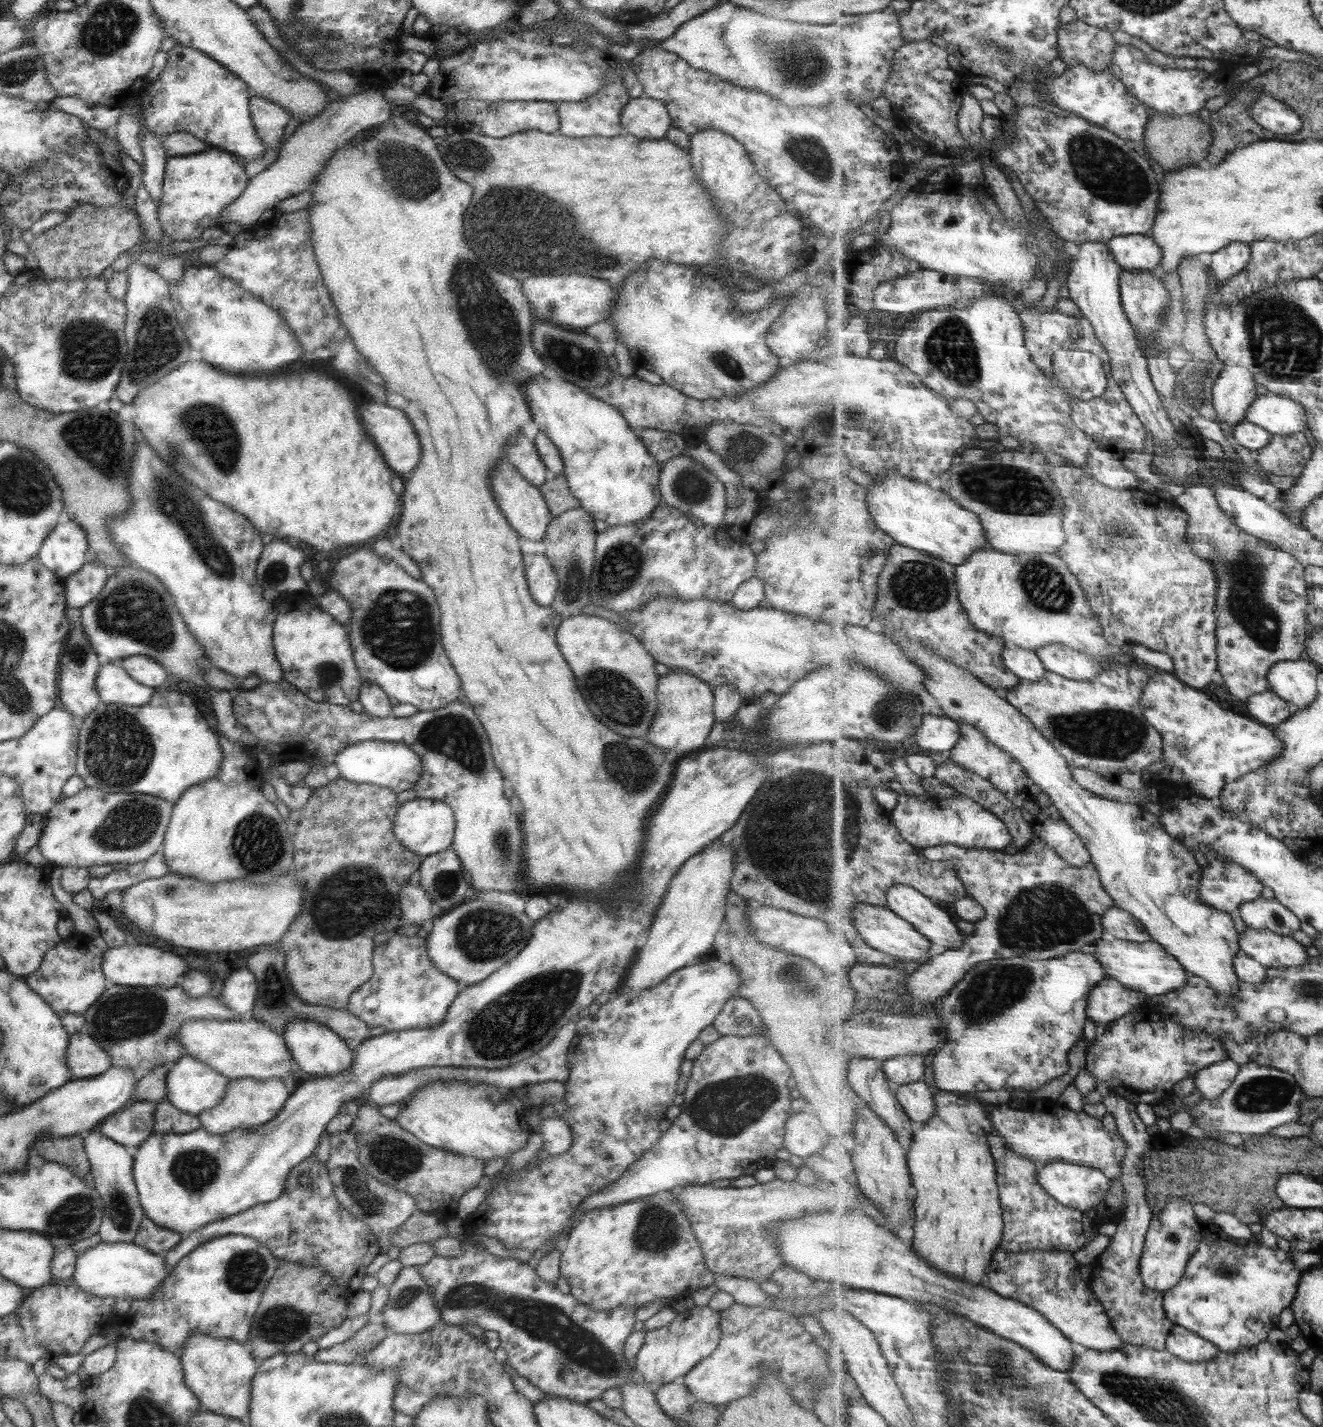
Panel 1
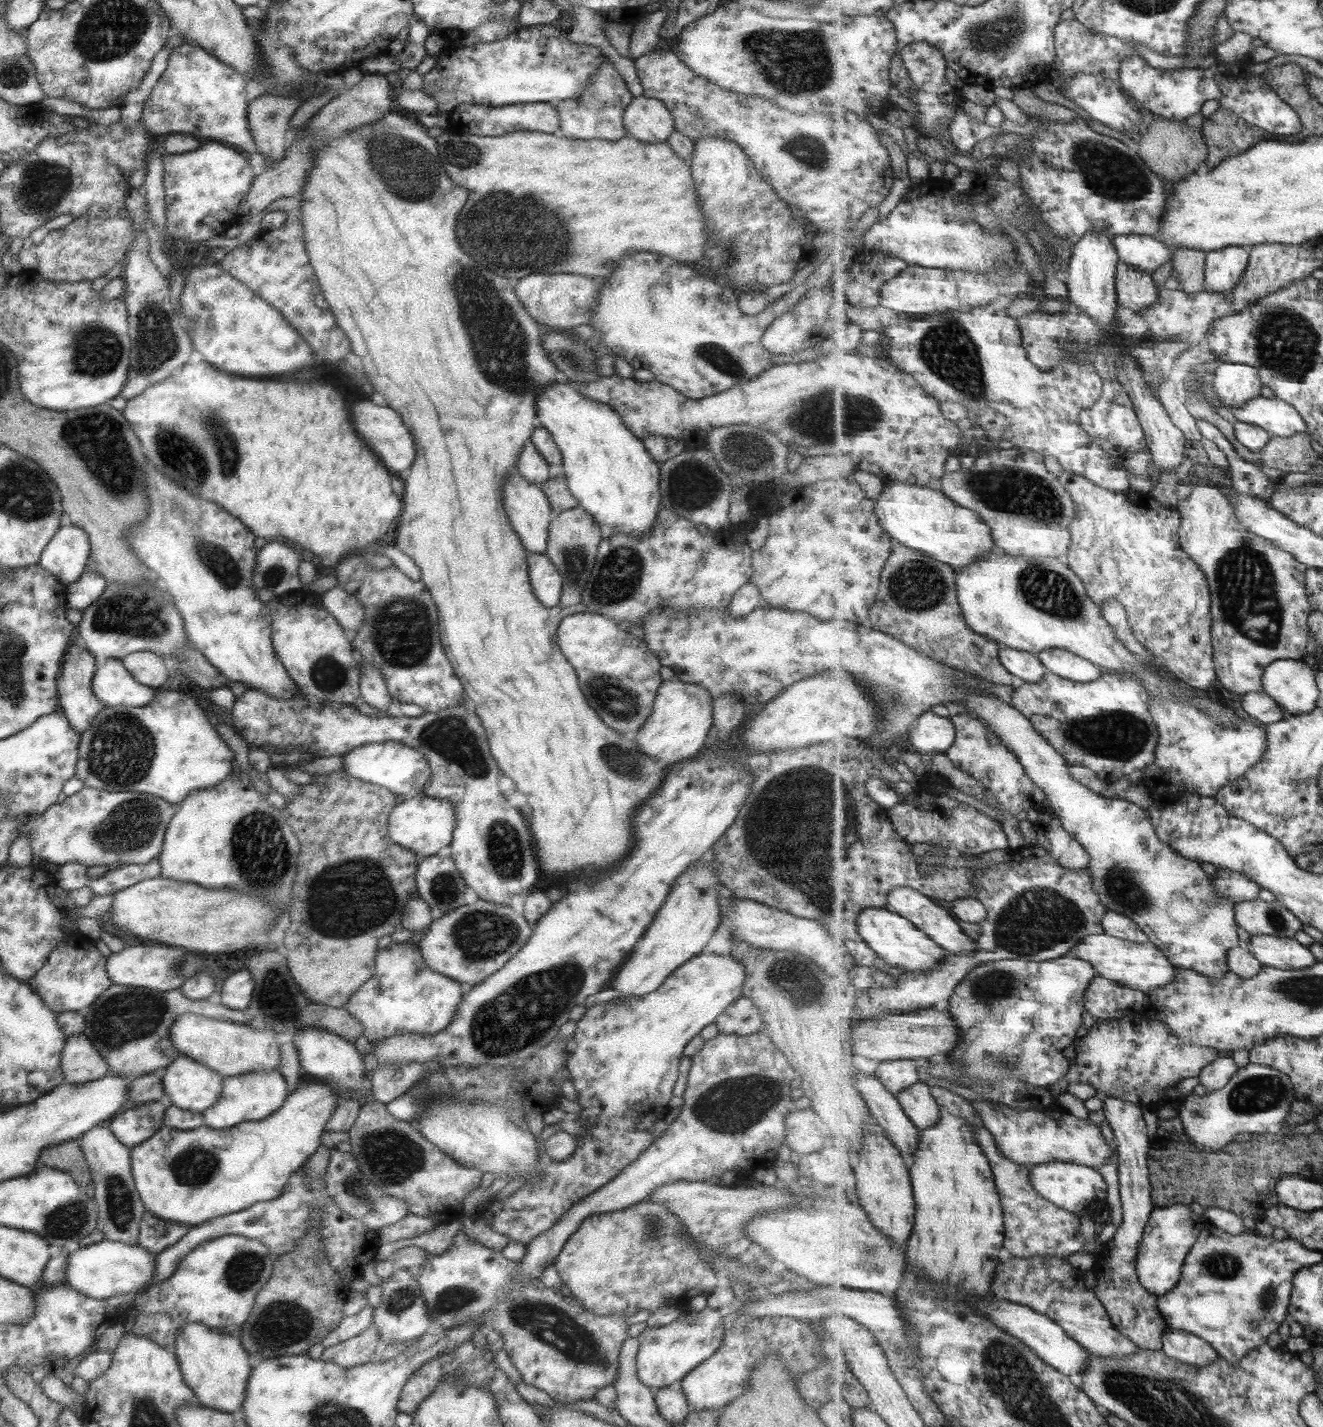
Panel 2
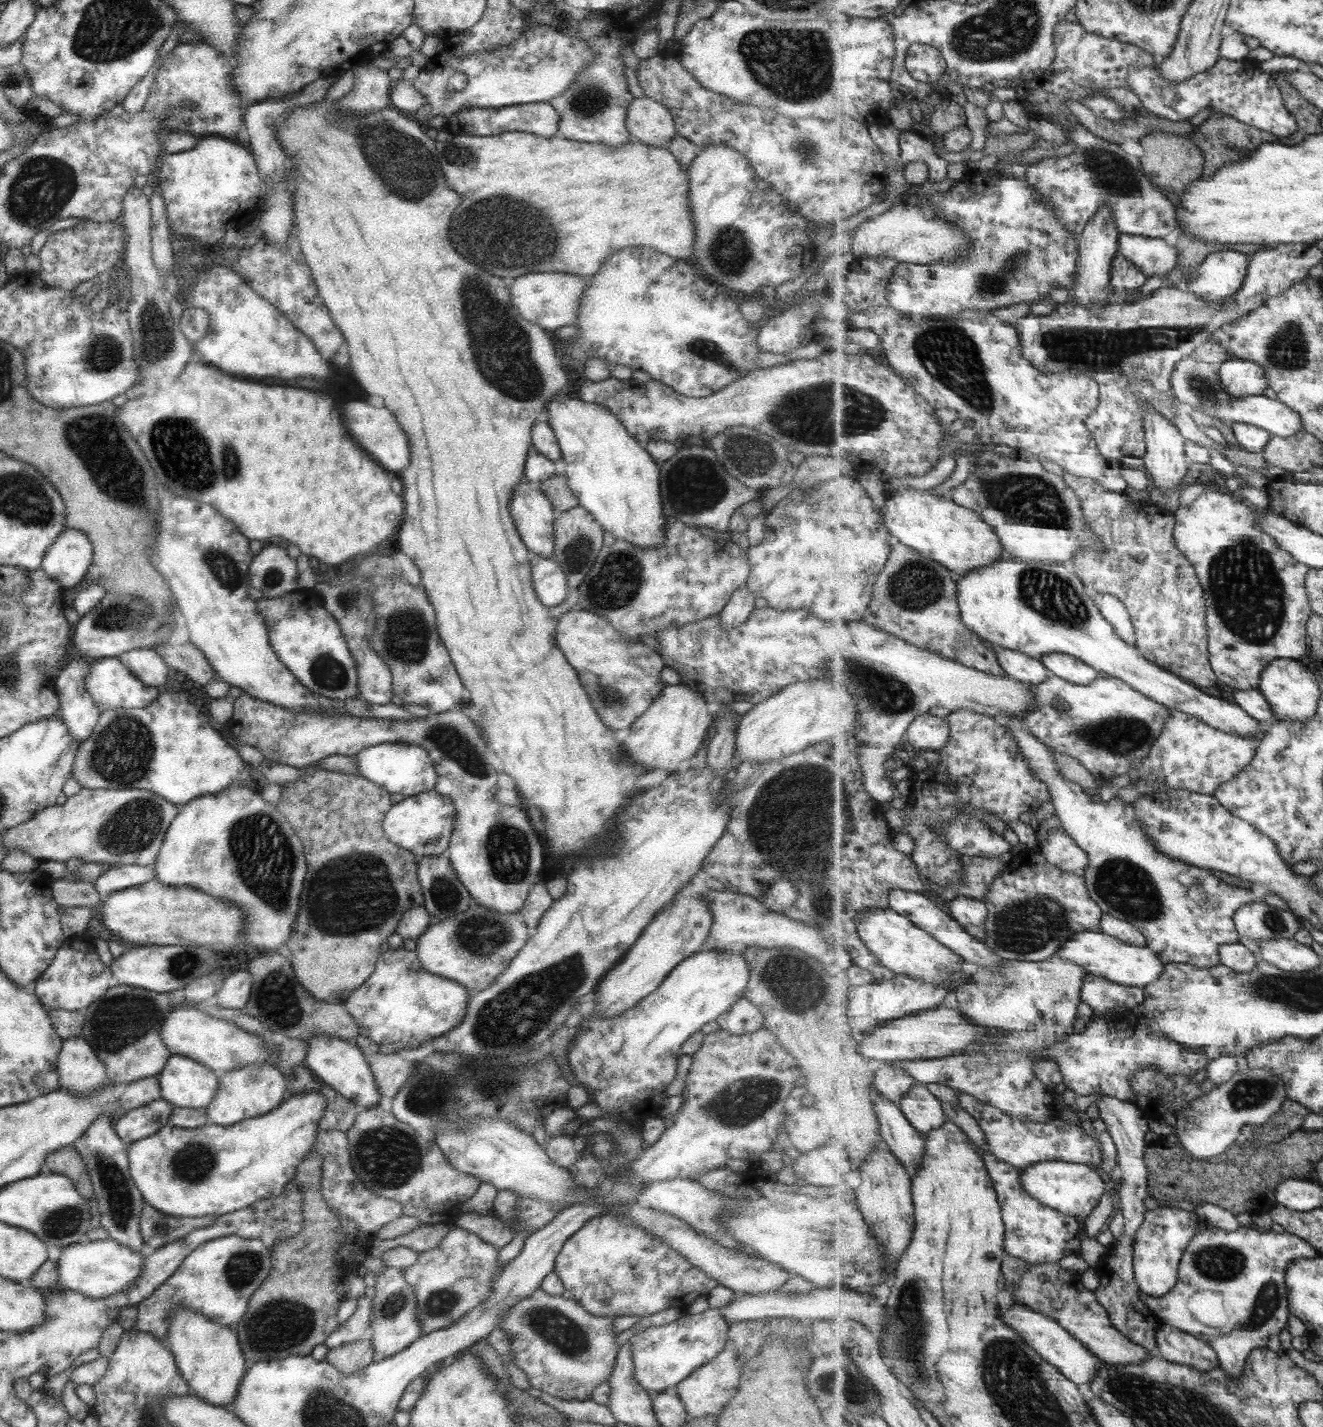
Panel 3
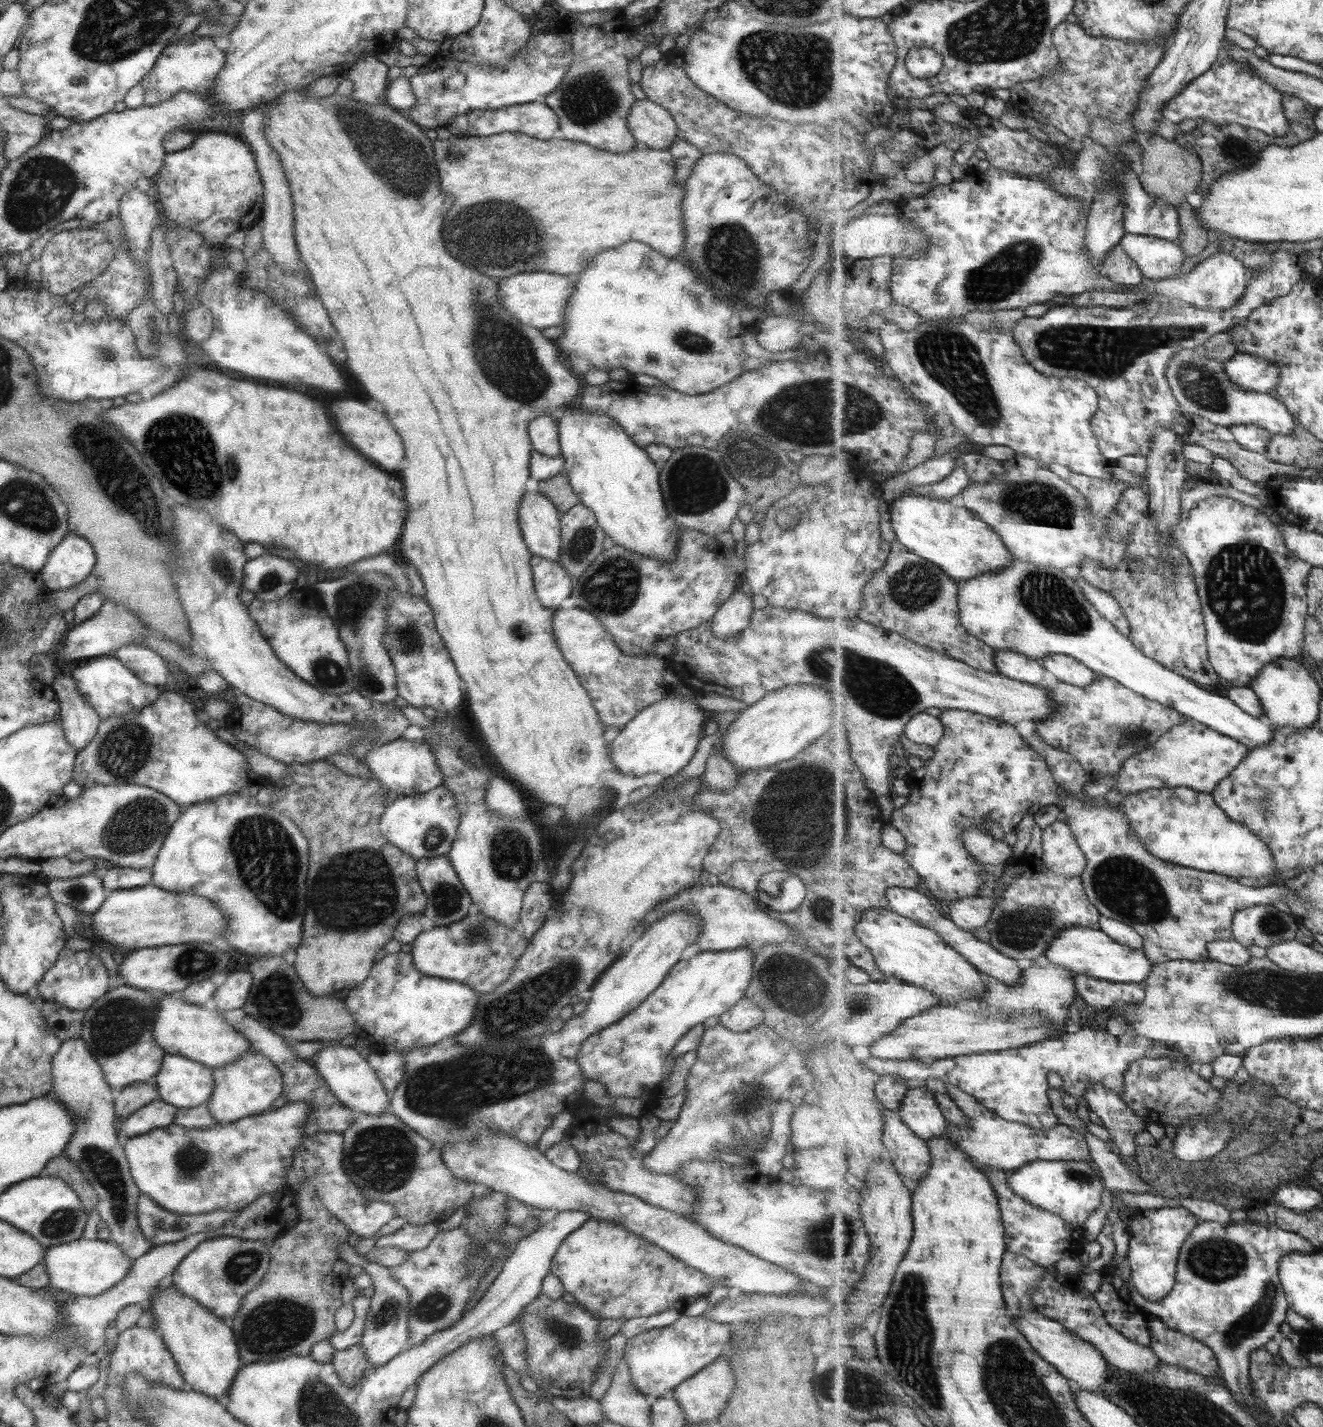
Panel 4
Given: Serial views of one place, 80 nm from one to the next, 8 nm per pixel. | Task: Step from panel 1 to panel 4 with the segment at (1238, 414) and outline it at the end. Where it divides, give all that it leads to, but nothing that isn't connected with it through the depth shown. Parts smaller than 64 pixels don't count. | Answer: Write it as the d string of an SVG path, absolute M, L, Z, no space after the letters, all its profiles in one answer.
M1238 353L1224 364L1224 369L1231 382L1247 392L1273 392L1281 383L1280 368L1277 364L1251 354Z

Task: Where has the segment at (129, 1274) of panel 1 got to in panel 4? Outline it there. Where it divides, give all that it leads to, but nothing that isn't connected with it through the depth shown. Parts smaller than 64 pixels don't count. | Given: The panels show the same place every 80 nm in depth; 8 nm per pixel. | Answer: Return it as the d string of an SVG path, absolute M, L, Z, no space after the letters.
M82 1236L48 1246L41 1259L44 1272L47 1273L48 1286L79 1297L97 1296L109 1290L128 1273L131 1261L109 1240L84 1239Z

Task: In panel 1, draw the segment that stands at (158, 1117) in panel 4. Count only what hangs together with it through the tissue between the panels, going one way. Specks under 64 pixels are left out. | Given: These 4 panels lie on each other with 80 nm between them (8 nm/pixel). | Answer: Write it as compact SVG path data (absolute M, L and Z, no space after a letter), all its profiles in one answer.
M132 1101L126 1108L104 1119L95 1129L121 1146L138 1146L152 1132L155 1105Z

